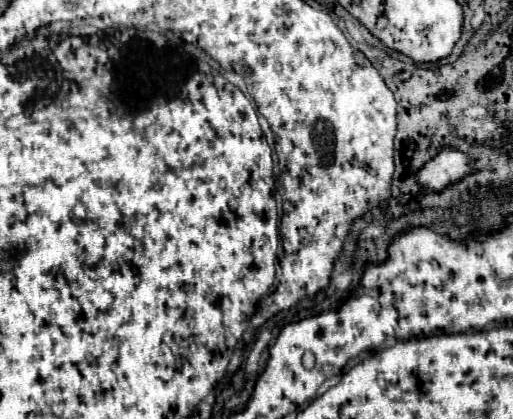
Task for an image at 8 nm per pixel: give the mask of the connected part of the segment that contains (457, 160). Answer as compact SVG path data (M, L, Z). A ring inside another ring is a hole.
M442 149L418 171L416 177L424 189L442 191L446 185L460 181L466 173L470 173L468 157L454 149Z

